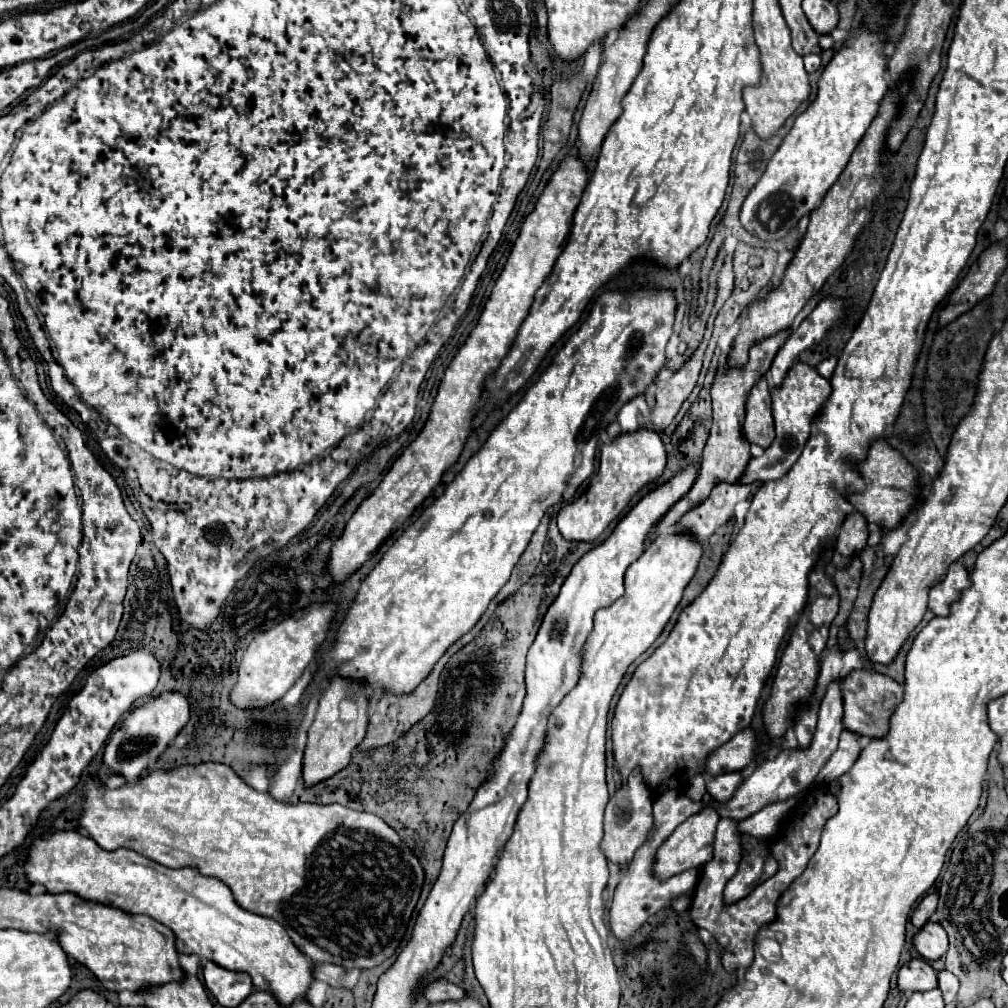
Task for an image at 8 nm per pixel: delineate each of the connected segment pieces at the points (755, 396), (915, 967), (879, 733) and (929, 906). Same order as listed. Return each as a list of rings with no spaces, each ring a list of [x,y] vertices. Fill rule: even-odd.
[[[762,377],[746,399],[746,421],[744,431],[750,443],[768,449],[774,441],[774,417],[772,417],[772,397],[766,377]]]
[[[910,959],[898,971],[900,991],[928,991],[936,987],[936,971],[926,959]]]
[[[858,669],[842,681],[842,691],[844,691],[844,725],[856,735],[866,735],[870,739],[886,737],[890,729],[890,717],[904,699],[904,687],[886,675]]]
[[[930,893],[930,895],[926,895],[922,901],[920,901],[920,905],[912,911],[912,925],[916,927],[916,929],[922,929],[924,925],[926,925],[926,921],[928,921],[928,917],[934,913],[934,909],[936,909],[936,903],[938,903],[938,895],[936,893]]]

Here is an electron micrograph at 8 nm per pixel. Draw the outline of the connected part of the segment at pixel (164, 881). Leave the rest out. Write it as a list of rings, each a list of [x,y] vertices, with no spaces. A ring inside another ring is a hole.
[[[58,831],[48,837],[40,837],[32,843],[26,855],[24,863],[24,873],[30,883],[40,883],[46,887],[48,893],[74,893],[82,899],[96,901],[102,905],[112,905],[118,907],[126,913],[142,913],[158,923],[170,927],[176,935],[176,947],[180,953],[186,955],[198,955],[202,959],[214,961],[216,965],[222,965],[224,969],[230,971],[244,971],[252,977],[256,989],[272,991],[276,999],[282,1005],[290,1005],[296,997],[304,997],[310,981],[312,981],[312,961],[290,943],[290,937],[286,935],[286,929],[270,919],[262,917],[256,913],[250,913],[242,907],[232,897],[232,891],[218,879],[204,877],[196,867],[182,867],[182,869],[170,869],[164,867],[156,861],[146,859],[140,853],[134,853],[130,849],[116,849],[116,851],[104,851],[94,843],[90,837],[80,835],[78,831]]]

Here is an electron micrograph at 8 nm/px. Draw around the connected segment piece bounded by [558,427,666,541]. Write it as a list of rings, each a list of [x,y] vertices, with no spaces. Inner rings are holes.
[[[650,427],[634,433],[622,433],[600,447],[600,467],[592,475],[588,489],[558,513],[558,527],[566,539],[594,541],[620,513],[630,505],[632,497],[648,483],[656,481],[666,465],[666,449],[660,435]]]

